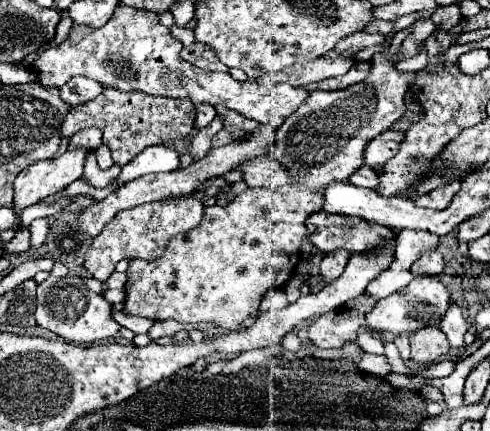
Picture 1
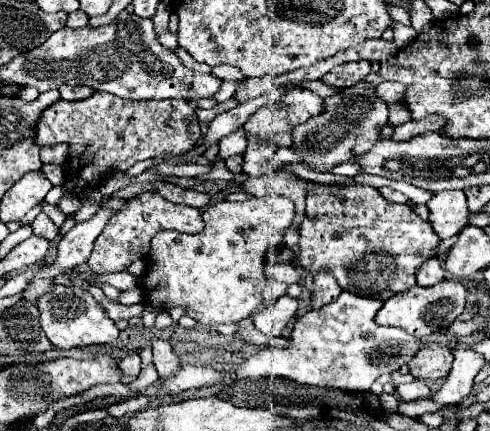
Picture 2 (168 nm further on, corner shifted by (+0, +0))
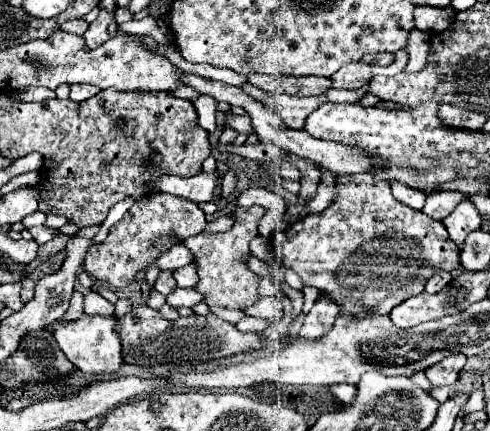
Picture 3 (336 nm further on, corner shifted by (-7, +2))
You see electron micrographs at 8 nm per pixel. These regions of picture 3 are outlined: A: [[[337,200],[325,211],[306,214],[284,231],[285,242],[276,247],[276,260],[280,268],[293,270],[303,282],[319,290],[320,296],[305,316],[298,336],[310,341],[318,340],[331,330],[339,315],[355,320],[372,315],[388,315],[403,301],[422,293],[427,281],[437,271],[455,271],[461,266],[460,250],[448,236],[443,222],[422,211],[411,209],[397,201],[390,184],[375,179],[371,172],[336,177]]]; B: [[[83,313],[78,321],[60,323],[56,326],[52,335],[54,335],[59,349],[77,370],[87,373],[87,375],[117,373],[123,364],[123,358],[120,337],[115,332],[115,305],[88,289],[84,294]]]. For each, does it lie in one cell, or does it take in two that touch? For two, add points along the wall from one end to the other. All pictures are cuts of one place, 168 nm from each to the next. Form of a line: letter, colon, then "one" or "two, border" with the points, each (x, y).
A: two, border (321, 294), (332, 299), (338, 305), (340, 314)
B: two, border (84, 314), (99, 315), (113, 316)

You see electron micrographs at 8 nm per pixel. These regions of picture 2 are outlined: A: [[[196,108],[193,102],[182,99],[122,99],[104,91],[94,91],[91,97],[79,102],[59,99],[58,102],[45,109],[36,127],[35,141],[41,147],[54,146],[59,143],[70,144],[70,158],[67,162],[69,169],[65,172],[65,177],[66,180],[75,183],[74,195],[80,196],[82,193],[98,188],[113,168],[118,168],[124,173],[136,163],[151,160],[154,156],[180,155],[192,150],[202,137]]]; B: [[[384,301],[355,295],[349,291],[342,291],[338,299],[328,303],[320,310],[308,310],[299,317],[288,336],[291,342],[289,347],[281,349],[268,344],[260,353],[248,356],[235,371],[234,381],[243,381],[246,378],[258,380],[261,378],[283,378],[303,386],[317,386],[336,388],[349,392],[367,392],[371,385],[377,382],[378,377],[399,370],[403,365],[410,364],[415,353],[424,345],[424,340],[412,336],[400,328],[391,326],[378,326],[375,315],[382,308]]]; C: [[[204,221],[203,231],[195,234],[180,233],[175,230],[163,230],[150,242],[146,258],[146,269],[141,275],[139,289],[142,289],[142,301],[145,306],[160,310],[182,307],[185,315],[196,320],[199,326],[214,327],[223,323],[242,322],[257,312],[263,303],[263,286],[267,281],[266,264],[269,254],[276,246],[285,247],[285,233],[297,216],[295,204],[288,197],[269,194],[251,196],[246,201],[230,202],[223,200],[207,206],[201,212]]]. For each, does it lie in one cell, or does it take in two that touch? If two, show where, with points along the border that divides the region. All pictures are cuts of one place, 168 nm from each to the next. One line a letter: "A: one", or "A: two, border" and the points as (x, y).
A: one
B: one
C: one

